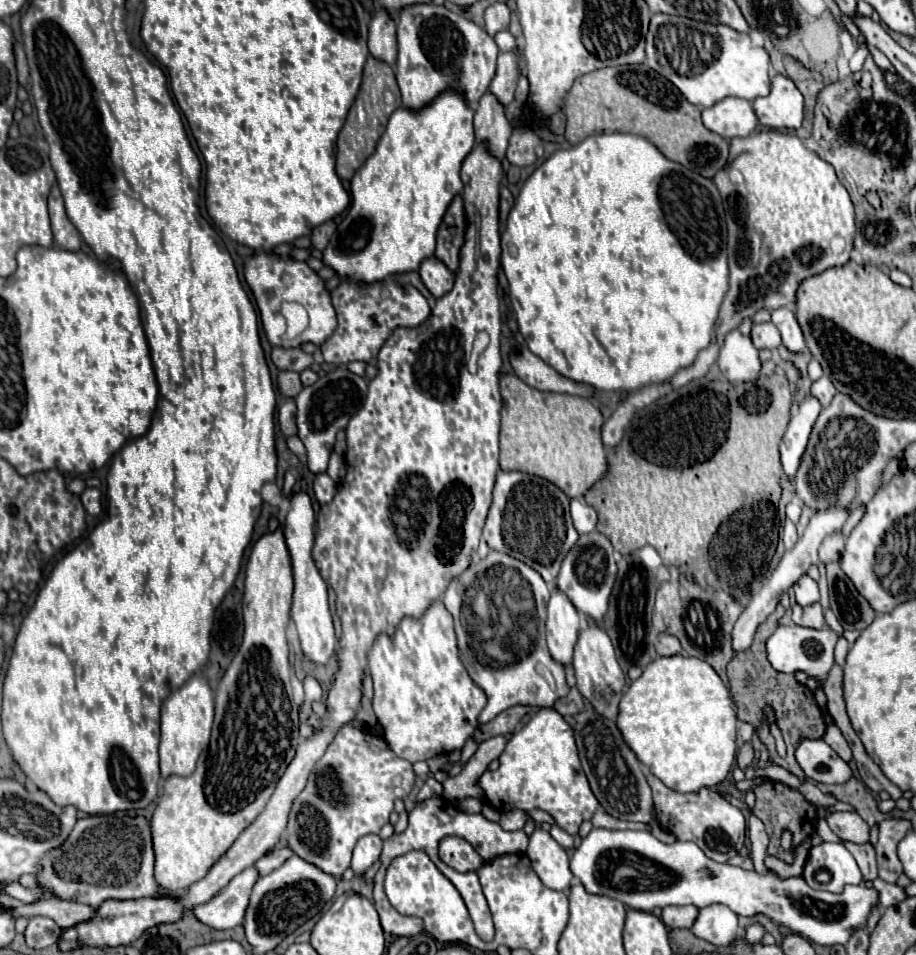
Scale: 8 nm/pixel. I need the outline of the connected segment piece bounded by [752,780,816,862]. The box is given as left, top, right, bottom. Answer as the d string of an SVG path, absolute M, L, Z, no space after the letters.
M766 780L764 784L760 784L758 788L754 788L756 792L756 806L754 806L754 814L766 824L766 830L768 830L768 836L770 836L770 846L768 846L768 854L784 860L784 862L792 862L792 850L786 852L782 850L780 846L780 838L782 838L782 832L784 830L790 830L792 832L792 842L794 842L794 848L808 836L814 834L816 830L816 806L812 806L810 802L804 800L804 796L790 788L790 786L784 786L784 784L778 784L778 782L772 782L772 780Z

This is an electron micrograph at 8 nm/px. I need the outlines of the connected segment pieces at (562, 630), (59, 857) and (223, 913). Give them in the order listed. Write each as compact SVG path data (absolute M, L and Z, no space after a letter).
M554 586L548 602L546 636L550 654L560 664L572 662L572 650L578 640L578 630L580 630L578 610L572 606L572 602L568 602L568 596L560 594L560 590L556 590Z
M130 816L80 818L66 842L40 858L36 882L60 900L94 906L100 906L100 902L106 900L154 896L158 892L158 884L154 880L154 852L148 820Z
M246 868L234 876L224 890L212 896L208 902L194 906L194 916L212 930L228 930L244 920L244 910L248 906L250 890L258 880L256 868Z

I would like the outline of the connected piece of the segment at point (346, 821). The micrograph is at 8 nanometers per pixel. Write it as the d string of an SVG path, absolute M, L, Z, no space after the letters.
M344 726L316 762L306 788L292 804L286 828L288 848L326 874L342 878L344 870L350 868L358 838L380 832L394 810L394 800L406 798L414 780L412 764L398 758L384 738Z

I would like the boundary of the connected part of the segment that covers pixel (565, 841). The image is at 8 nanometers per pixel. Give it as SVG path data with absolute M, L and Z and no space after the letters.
M556 824L550 828L550 836L564 848L572 848L574 846L574 838L570 834L566 834L564 830L560 830Z

